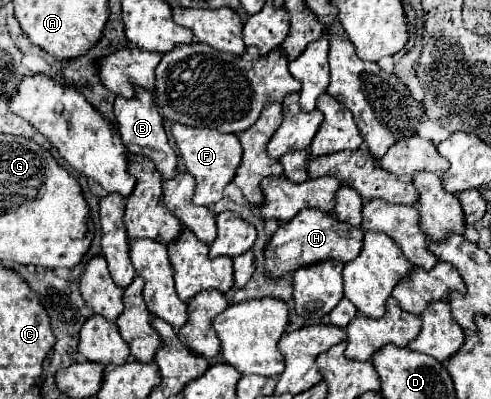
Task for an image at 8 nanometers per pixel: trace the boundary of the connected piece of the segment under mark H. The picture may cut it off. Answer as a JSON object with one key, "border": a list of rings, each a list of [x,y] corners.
{"border":[[[303,209],[291,221],[283,223],[267,245],[267,277],[283,277],[289,271],[297,271],[303,265],[311,265],[325,259],[341,259],[353,261],[363,247],[363,231],[349,223],[341,223],[331,213],[323,213],[319,209]]]}

